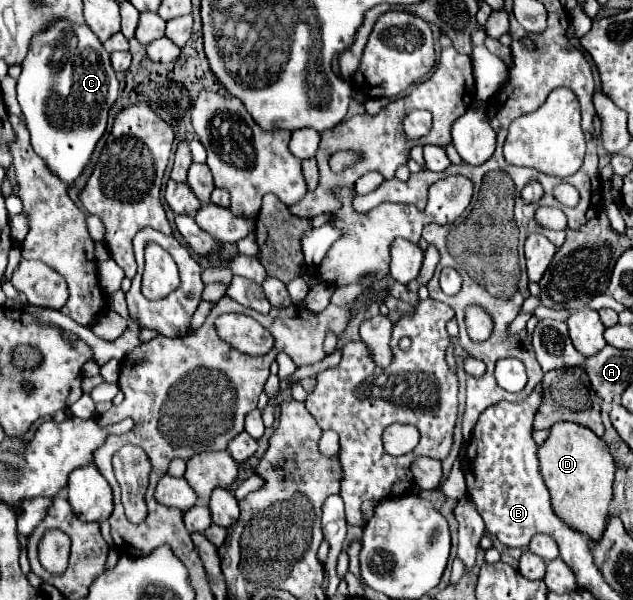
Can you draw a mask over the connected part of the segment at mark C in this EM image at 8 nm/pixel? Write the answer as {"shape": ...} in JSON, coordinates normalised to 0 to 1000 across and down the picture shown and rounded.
{"shape":[[[87,32],[74,42],[71,52],[52,58],[46,88],[33,112],[36,118],[27,132],[27,165],[49,218],[49,242],[55,255],[74,268],[77,282],[84,282],[84,288],[90,288],[90,295],[109,308],[128,292],[150,248],[150,238],[166,222],[169,185],[188,155],[188,138],[175,112],[172,88],[134,38],[122,42],[109,32]]]}

